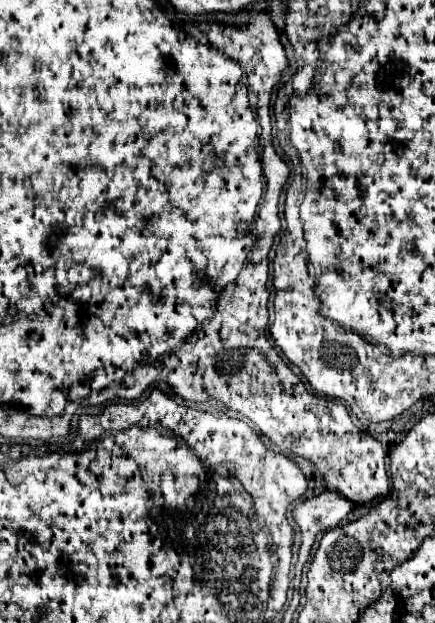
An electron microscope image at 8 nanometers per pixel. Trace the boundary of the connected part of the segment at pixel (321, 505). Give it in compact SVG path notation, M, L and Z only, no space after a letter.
M328 491L314 495L302 501L300 505L296 505L296 509L292 511L292 517L302 533L300 561L308 557L316 535L336 527L352 509L354 505L346 497L342 497L340 493L328 493Z

